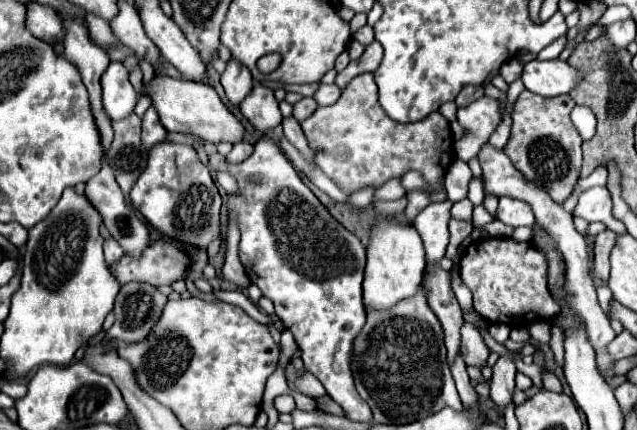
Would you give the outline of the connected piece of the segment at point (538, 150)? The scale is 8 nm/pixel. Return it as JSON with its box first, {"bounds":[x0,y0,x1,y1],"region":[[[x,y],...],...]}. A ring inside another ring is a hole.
{"bounds":[504,90,582,204],"region":[[[524,90],[514,102],[512,134],[504,146],[504,154],[512,160],[514,168],[518,168],[526,180],[544,188],[558,204],[572,194],[582,166],[582,138],[570,120],[572,108],[574,102],[568,96],[544,98]]]}

